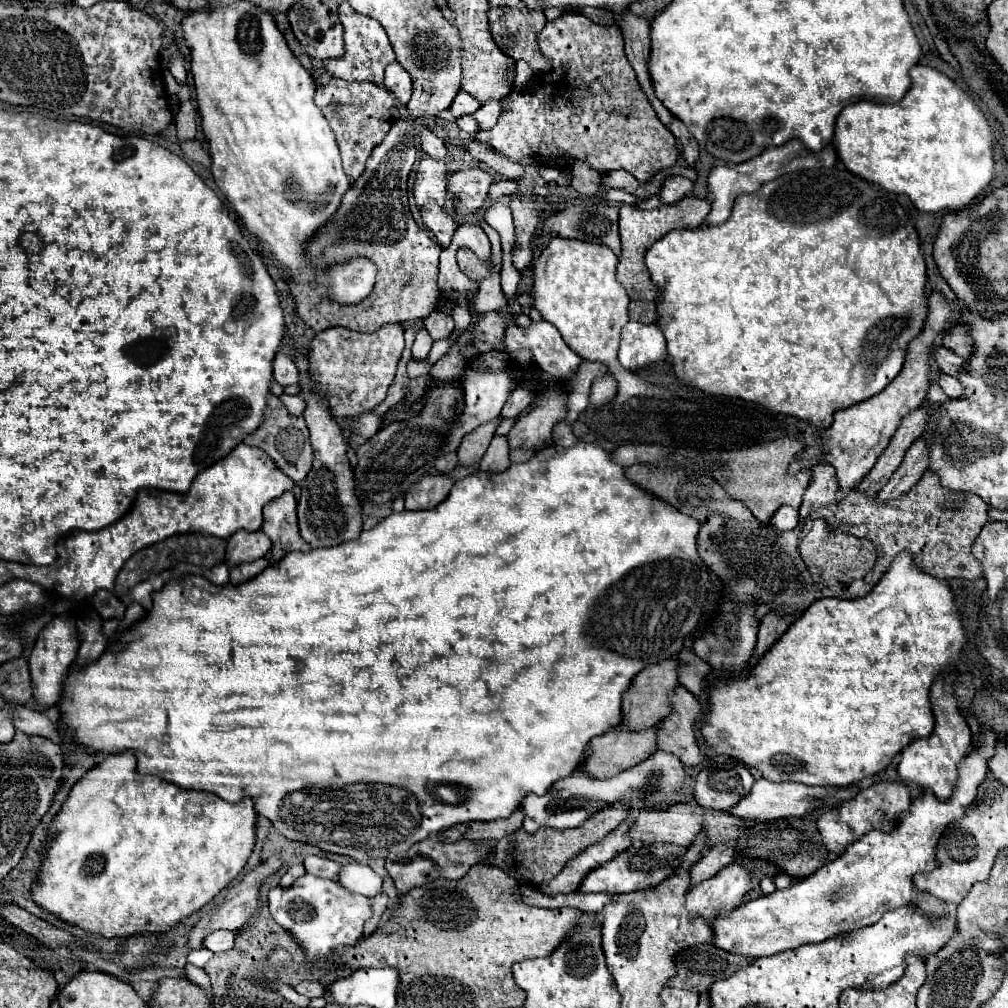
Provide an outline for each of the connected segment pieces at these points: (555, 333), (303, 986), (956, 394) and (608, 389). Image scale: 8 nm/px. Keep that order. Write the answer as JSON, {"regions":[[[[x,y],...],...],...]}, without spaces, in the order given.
{"regions":[[[[539,320],[539,322],[531,322],[529,326],[517,326],[517,324],[511,324],[507,326],[505,330],[505,338],[503,338],[503,344],[505,344],[505,350],[507,352],[515,352],[515,350],[531,350],[533,354],[533,360],[541,366],[541,370],[549,372],[551,376],[559,376],[559,378],[567,378],[569,374],[573,374],[577,370],[577,366],[581,364],[581,358],[565,344],[565,340],[561,338],[559,330],[545,322],[545,320]]],[[[299,982],[299,984],[295,986],[295,990],[297,990],[301,996],[307,996],[309,1000],[325,994],[325,988],[323,988],[319,982]]],[[[941,374],[939,380],[937,380],[937,384],[943,388],[943,392],[949,398],[961,398],[961,396],[965,396],[963,394],[963,386],[959,386],[959,380],[953,378],[953,376],[949,376],[949,374]]],[[[605,374],[603,378],[595,380],[593,384],[593,392],[591,392],[591,404],[593,406],[601,406],[601,402],[609,402],[609,398],[613,398],[617,392],[617,382],[611,374]]]]}

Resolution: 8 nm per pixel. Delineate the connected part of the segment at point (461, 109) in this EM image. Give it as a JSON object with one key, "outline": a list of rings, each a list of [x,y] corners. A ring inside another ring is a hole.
{"outline":[[[463,90],[455,96],[455,100],[453,100],[453,104],[451,104],[451,114],[455,116],[455,118],[461,118],[461,116],[465,116],[465,114],[473,114],[477,108],[479,108],[481,104],[473,98],[473,96],[469,96],[469,94],[465,94]]]}

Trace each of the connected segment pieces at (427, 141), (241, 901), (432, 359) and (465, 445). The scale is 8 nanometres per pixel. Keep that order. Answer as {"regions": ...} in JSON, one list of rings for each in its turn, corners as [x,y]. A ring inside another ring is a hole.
{"regions":[[[[423,130],[419,144],[421,144],[423,152],[433,156],[433,158],[443,158],[447,154],[447,144],[441,142],[441,138],[437,138],[431,130]]],[[[269,856],[269,858],[263,860],[259,866],[255,866],[255,868],[243,878],[243,882],[239,882],[235,888],[231,888],[231,890],[227,892],[227,898],[221,902],[219,908],[215,908],[213,912],[209,912],[209,914],[205,914],[205,916],[201,918],[201,922],[193,928],[193,932],[191,932],[191,936],[189,936],[189,946],[191,946],[191,948],[201,948],[203,938],[205,938],[207,934],[215,932],[215,930],[231,930],[231,932],[237,932],[237,930],[253,916],[253,912],[255,912],[255,908],[257,908],[257,898],[259,898],[259,888],[261,888],[261,884],[263,884],[271,874],[275,874],[279,868],[281,868],[281,860],[279,860],[277,856]]],[[[443,338],[443,340],[433,342],[433,348],[431,348],[431,352],[429,352],[429,364],[433,366],[433,364],[435,364],[435,362],[449,350],[449,346],[451,346],[449,338]]],[[[495,418],[489,424],[479,426],[477,430],[469,432],[463,438],[463,442],[461,442],[459,450],[457,450],[457,456],[459,456],[459,464],[461,466],[473,466],[473,464],[477,464],[483,458],[483,454],[487,452],[487,446],[489,446],[489,442],[493,438],[493,432],[495,432],[499,420],[501,418]]]]}

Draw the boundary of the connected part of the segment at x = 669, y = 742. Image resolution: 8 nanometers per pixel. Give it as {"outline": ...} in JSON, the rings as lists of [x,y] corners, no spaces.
{"outline":[[[681,684],[669,694],[673,710],[659,722],[657,746],[663,752],[677,756],[685,766],[697,766],[705,762],[695,742],[695,724],[703,716],[701,704]]]}

